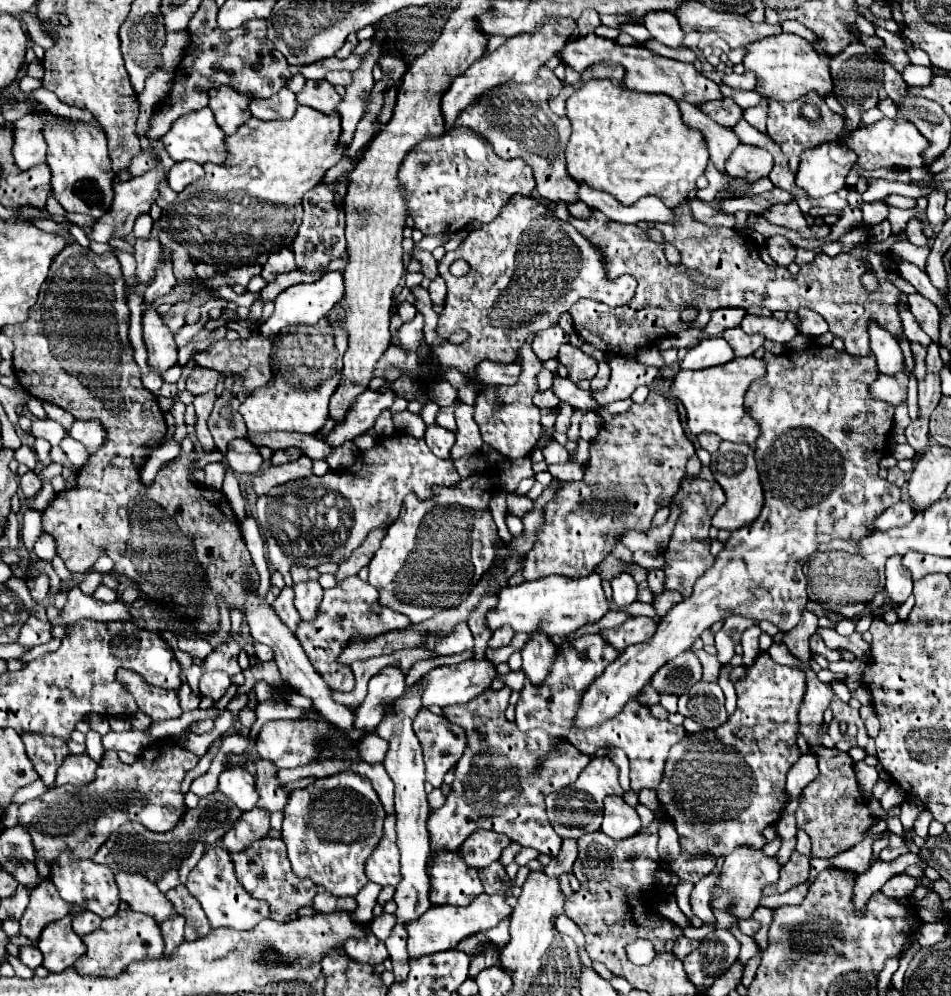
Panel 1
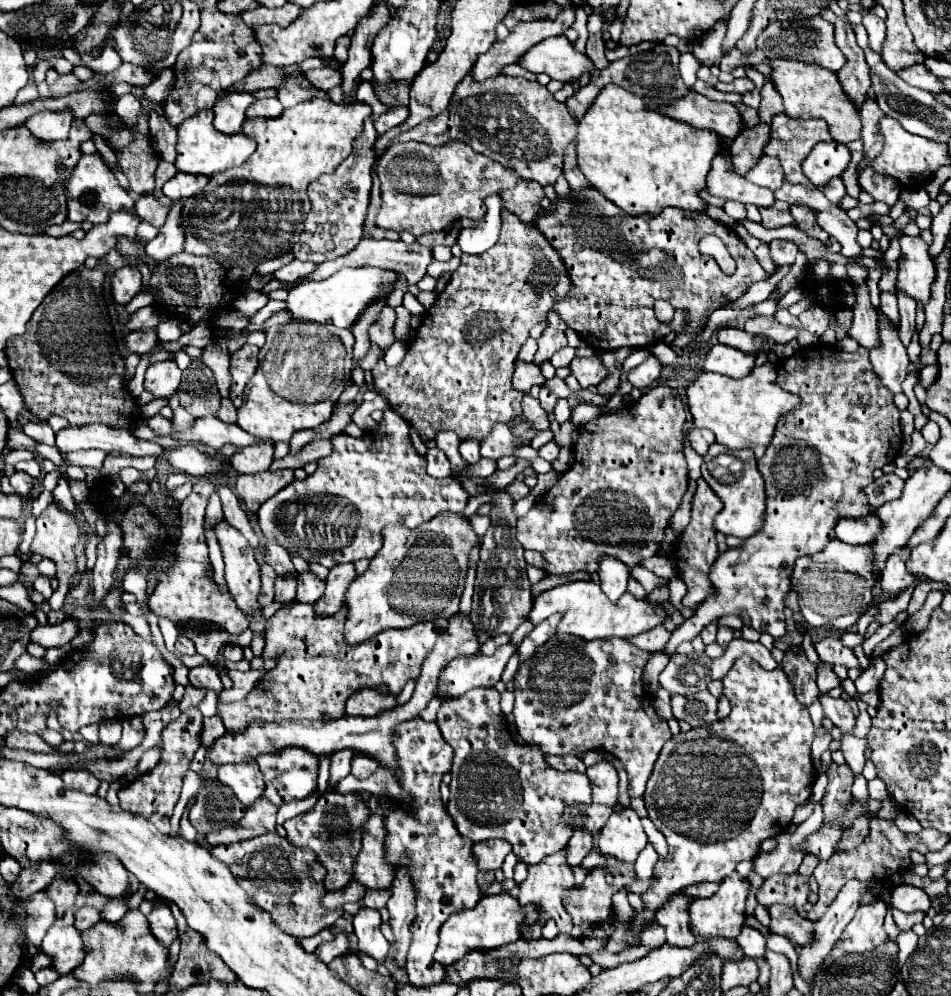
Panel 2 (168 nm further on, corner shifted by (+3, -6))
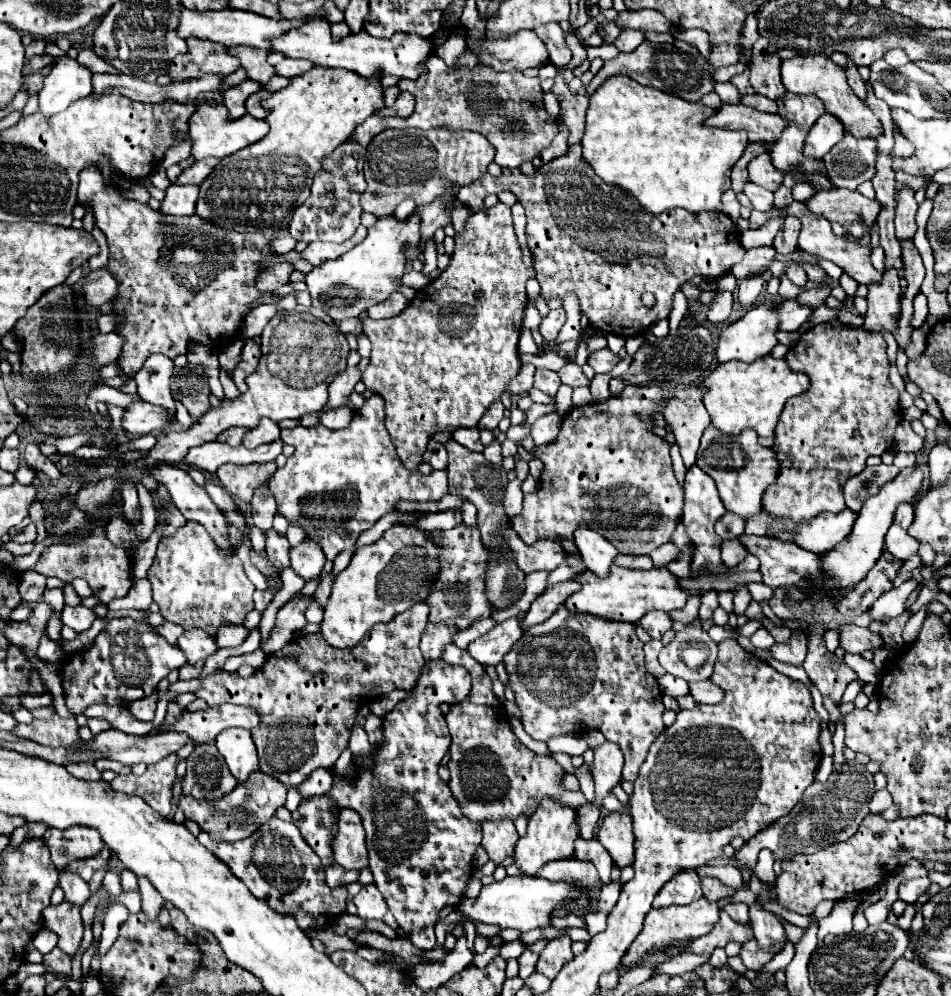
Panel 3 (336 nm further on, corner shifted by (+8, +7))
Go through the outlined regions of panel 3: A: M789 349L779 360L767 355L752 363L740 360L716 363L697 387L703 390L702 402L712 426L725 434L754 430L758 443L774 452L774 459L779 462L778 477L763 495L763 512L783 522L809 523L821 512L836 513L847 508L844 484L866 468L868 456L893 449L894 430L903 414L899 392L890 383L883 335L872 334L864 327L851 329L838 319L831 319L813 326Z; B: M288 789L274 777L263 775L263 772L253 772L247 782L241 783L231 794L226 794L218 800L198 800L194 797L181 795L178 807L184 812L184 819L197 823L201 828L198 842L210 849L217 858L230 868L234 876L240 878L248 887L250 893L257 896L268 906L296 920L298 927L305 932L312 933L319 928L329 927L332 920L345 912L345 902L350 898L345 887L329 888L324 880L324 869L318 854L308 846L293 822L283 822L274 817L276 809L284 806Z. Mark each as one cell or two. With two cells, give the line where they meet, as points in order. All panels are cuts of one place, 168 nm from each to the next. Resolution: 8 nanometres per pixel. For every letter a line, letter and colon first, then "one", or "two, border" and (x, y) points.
A: two, border (782, 359), (791, 370), (801, 371), (808, 378), (809, 385), (783, 405), (771, 446)
B: two, border (273, 817), (270, 817), (250, 835), (233, 841), (217, 840), (206, 831), (202, 831)

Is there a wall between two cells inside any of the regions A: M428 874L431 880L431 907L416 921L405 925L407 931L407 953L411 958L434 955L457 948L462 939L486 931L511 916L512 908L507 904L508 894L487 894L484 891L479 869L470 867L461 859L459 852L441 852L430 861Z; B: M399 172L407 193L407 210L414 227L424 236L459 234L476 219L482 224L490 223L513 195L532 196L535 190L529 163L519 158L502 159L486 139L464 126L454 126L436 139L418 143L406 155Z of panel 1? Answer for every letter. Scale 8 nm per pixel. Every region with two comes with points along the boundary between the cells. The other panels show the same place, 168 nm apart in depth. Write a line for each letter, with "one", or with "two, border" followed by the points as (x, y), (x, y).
A: two, border (484, 892), (481, 892), (464, 905), (431, 906)
B: one

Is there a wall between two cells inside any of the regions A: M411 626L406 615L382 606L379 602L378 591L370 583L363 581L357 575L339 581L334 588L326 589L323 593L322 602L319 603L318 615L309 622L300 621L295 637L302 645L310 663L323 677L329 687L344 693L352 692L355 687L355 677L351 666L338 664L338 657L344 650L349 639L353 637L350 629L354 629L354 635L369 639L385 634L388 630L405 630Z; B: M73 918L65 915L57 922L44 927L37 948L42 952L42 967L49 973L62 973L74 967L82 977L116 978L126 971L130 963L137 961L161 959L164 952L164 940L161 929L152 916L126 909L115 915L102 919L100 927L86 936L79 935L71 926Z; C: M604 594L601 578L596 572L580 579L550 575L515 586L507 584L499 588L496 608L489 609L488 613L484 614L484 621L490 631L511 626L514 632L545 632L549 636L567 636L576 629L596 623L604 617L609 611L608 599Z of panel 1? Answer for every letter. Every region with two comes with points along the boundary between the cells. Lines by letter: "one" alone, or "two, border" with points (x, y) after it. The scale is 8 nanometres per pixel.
A: one
B: two, border (81, 938), (86, 950), (73, 965)
C: one

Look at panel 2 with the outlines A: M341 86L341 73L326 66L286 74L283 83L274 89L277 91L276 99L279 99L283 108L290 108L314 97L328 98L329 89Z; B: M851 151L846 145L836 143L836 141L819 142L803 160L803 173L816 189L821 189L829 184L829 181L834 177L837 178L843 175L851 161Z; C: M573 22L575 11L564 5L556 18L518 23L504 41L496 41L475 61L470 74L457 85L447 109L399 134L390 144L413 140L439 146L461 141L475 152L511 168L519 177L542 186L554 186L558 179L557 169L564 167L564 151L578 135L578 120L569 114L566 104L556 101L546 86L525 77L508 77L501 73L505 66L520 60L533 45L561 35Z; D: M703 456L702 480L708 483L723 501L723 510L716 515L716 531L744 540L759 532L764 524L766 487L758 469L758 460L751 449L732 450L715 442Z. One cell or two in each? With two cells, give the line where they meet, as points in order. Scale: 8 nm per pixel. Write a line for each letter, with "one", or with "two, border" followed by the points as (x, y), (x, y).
A: two, border (302, 73), (313, 88), (326, 92)
B: one
C: two, border (470, 73), (475, 80), (479, 81), (500, 74)
D: one

